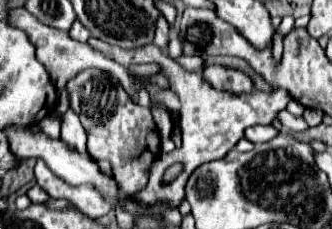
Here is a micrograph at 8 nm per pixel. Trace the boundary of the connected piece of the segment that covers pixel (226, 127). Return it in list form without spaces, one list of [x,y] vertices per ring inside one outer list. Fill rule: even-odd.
[[[91,37],[89,43],[97,51],[103,51],[107,57],[117,59],[117,63],[157,63],[161,67],[161,75],[167,77],[167,81],[169,81],[169,91],[173,91],[181,99],[181,137],[183,137],[183,145],[181,145],[181,149],[175,149],[171,153],[161,153],[159,159],[155,159],[155,163],[151,167],[151,177],[149,177],[147,187],[143,191],[135,193],[135,199],[141,201],[143,205],[151,205],[155,201],[169,201],[171,205],[179,205],[179,201],[185,197],[185,193],[183,193],[185,183],[187,183],[187,179],[189,179],[189,175],[195,167],[199,167],[201,163],[225,157],[227,151],[233,149],[233,145],[243,137],[245,127],[269,125],[277,117],[277,113],[281,109],[285,109],[287,103],[291,101],[291,95],[283,89],[275,89],[271,93],[251,91],[251,93],[243,93],[243,95],[217,91],[199,73],[185,71],[179,63],[175,63],[171,57],[167,57],[153,43],[149,43],[147,47],[133,49],[133,51],[123,51],[121,47],[107,45],[107,43],[103,43],[95,37]],[[171,163],[181,163],[183,171],[173,179],[173,183],[163,183],[165,169],[171,167]]]

